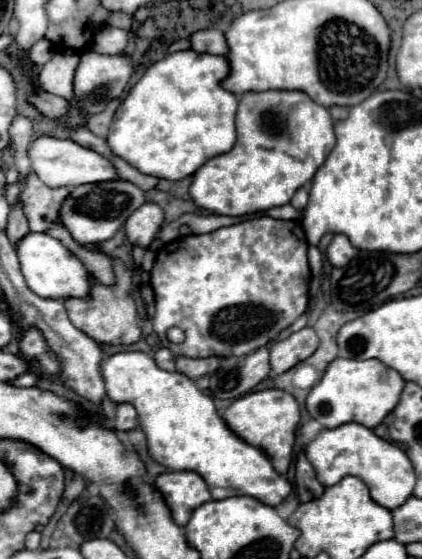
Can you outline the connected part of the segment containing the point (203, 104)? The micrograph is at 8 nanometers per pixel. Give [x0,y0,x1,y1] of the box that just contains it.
[106,51,238,179]

